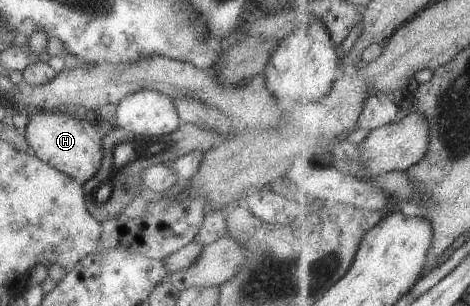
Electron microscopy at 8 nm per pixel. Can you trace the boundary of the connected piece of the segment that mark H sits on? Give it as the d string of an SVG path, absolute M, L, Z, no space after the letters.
M38 111L36 114L28 118L24 128L24 137L30 146L34 157L41 159L44 163L51 165L54 169L61 171L64 175L71 177L82 185L91 177L96 175L100 163L102 163L102 137L98 135L98 131L94 129L95 120L92 116L88 118L74 118L61 112L44 112Z

